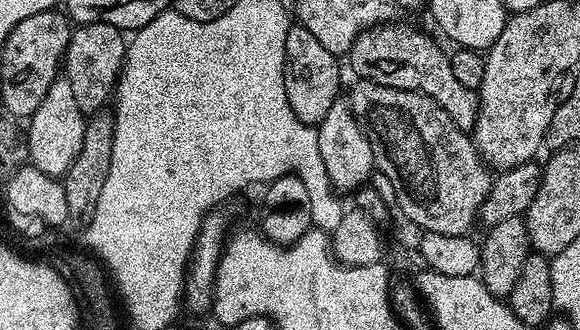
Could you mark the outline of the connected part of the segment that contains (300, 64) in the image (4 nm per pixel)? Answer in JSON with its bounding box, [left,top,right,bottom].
[286,25,339,125]

